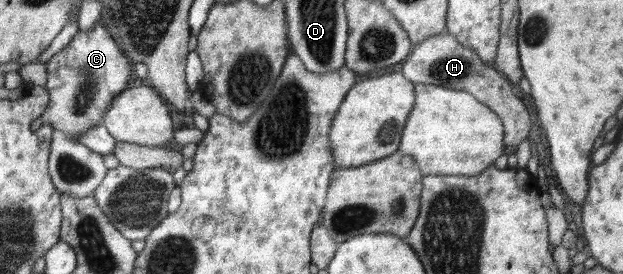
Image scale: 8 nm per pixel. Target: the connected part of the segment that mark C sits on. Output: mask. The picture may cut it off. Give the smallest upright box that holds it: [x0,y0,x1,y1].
[38,21,134,138]

